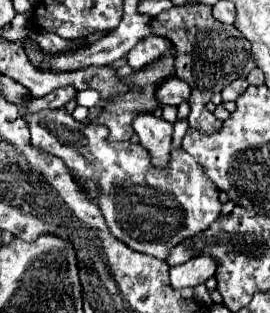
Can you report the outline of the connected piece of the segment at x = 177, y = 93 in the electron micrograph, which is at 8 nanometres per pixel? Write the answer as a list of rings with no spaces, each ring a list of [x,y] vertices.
[[[168,78],[164,84],[158,86],[156,98],[160,104],[172,104],[178,106],[190,98],[190,86],[178,78]]]

